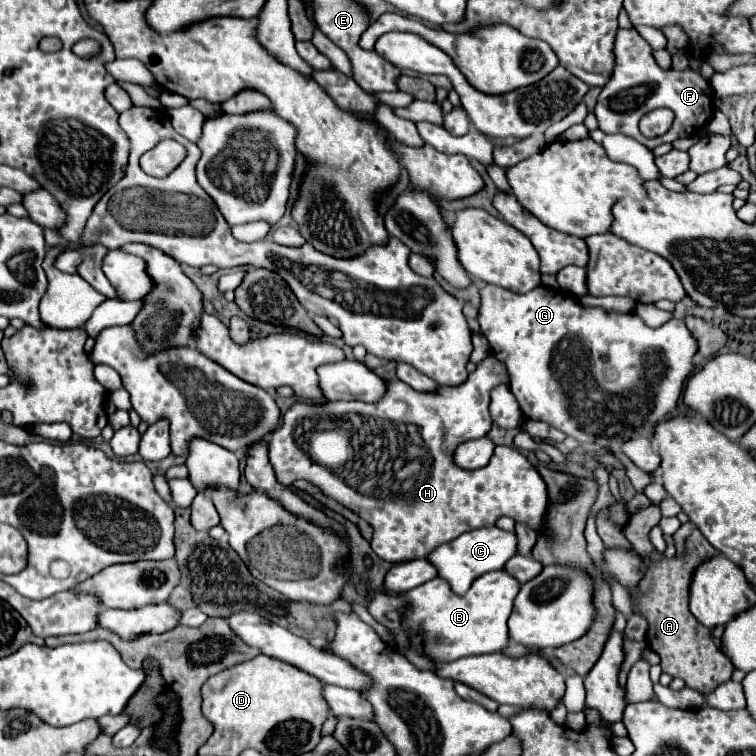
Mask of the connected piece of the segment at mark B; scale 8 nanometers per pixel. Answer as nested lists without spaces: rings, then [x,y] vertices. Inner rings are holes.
[[[497,570],[491,574],[483,574],[483,578],[477,578],[471,586],[471,590],[463,596],[455,594],[451,586],[443,578],[433,578],[431,582],[425,582],[423,586],[413,588],[405,596],[387,596],[387,594],[375,594],[375,598],[369,604],[369,612],[375,616],[377,622],[387,626],[393,634],[397,644],[403,644],[407,640],[405,632],[399,624],[391,622],[387,616],[401,608],[409,606],[407,622],[411,628],[417,628],[423,636],[423,648],[425,656],[435,660],[457,660],[463,656],[479,656],[479,654],[491,654],[501,652],[509,644],[509,630],[507,620],[513,610],[513,600],[519,592],[521,584],[505,570]]]

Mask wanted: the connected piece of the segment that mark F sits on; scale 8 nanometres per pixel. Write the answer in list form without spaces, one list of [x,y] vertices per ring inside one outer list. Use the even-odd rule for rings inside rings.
[[[635,28],[631,30],[619,30],[615,40],[615,70],[611,80],[605,84],[597,98],[595,116],[599,122],[599,128],[607,134],[625,134],[635,140],[639,140],[643,146],[653,150],[659,144],[673,142],[677,138],[693,136],[697,134],[713,116],[713,90],[709,82],[697,72],[701,66],[701,58],[691,56],[691,64],[687,70],[663,70],[657,66],[653,58],[653,50],[649,44],[637,34]],[[655,108],[671,108],[675,112],[675,120],[671,130],[665,136],[659,138],[645,138],[639,132],[639,120],[649,110]]]

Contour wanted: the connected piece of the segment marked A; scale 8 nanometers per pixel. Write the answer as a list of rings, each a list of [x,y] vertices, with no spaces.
[[[693,522],[683,524],[675,532],[675,540],[685,540],[685,548],[679,550],[673,560],[663,558],[661,562],[649,564],[649,570],[643,574],[639,586],[629,594],[635,596],[635,612],[647,616],[647,644],[653,652],[661,656],[663,672],[671,674],[673,678],[681,678],[687,688],[693,688],[699,694],[707,696],[719,684],[729,682],[735,668],[731,660],[715,646],[715,642],[711,640],[711,632],[703,624],[699,624],[695,616],[689,612],[689,586],[695,568],[707,558],[719,556],[719,550],[715,550],[707,542],[707,538],[699,532],[699,528]]]

